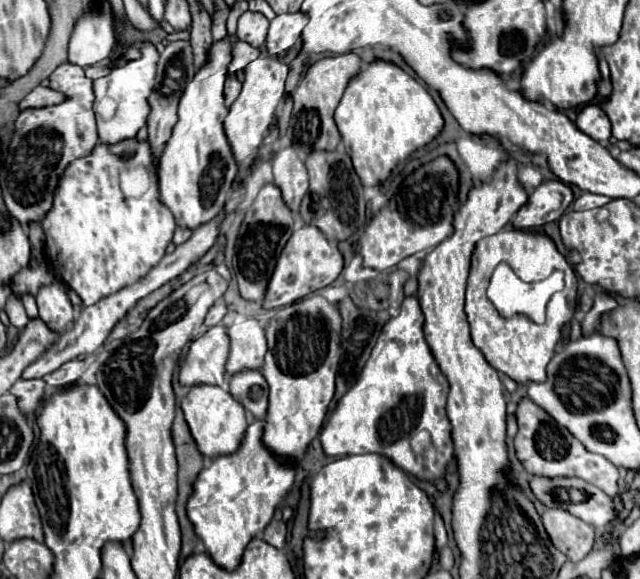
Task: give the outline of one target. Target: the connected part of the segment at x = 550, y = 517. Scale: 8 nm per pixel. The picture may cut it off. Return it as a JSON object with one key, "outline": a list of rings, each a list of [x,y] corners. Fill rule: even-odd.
{"outline":[[[563,508],[545,510],[541,520],[553,546],[561,550],[571,562],[579,562],[593,552],[595,530],[587,522],[563,512]]]}

